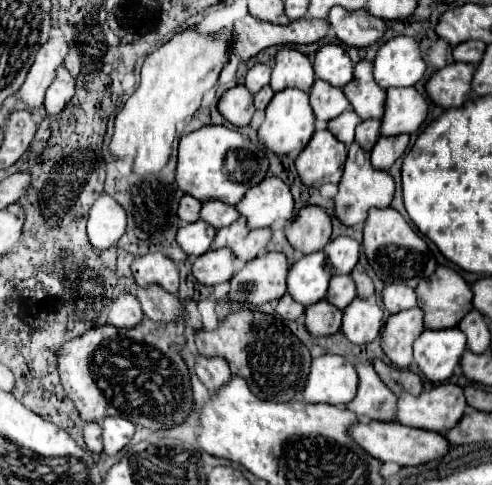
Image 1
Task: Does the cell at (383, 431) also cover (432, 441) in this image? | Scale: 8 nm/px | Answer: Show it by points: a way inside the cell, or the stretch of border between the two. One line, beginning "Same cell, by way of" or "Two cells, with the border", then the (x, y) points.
Same cell, by way of (393, 435)

